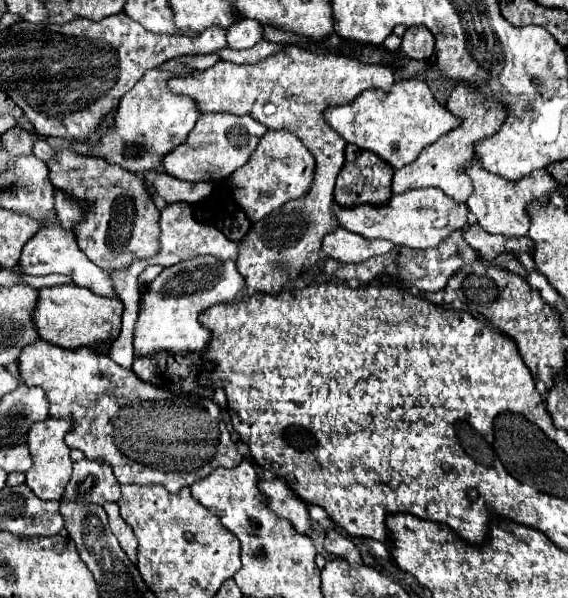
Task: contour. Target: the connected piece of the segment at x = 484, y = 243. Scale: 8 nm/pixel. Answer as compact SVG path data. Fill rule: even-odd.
M476 222L464 226L462 234L464 234L464 240L468 242L468 246L472 246L472 248L478 252L478 256L480 256L482 260L492 262L496 256L508 252L506 246L504 246L506 236L502 236L502 234L492 236L492 234L484 232Z

